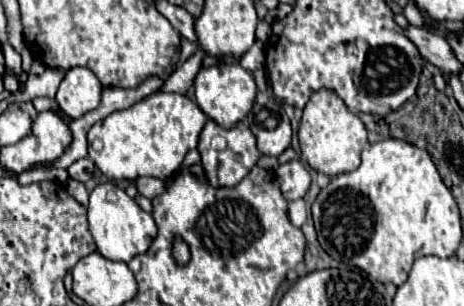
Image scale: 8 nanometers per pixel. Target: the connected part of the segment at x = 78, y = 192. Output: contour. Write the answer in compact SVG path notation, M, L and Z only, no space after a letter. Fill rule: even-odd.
M68 178L68 180L66 180L66 190L68 190L70 196L72 196L76 202L80 202L82 206L88 204L88 192L86 192L86 188L84 188L82 182Z

